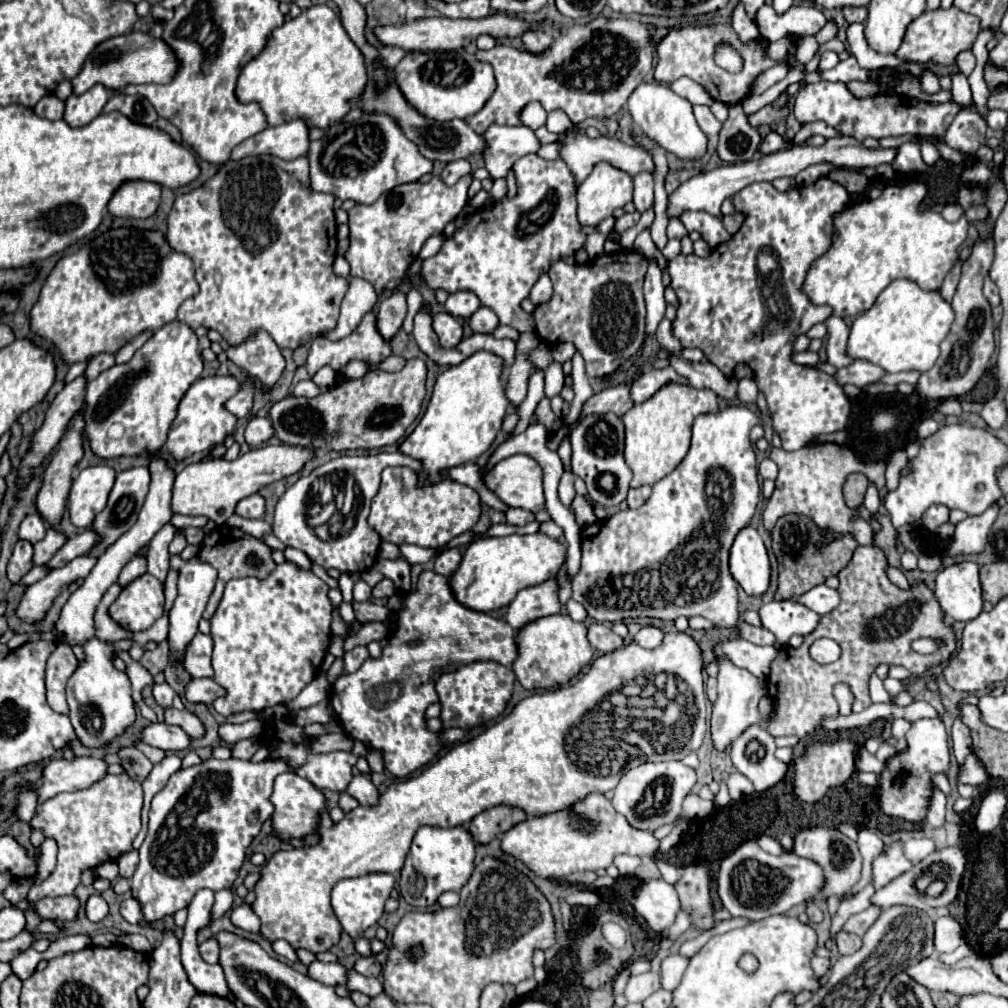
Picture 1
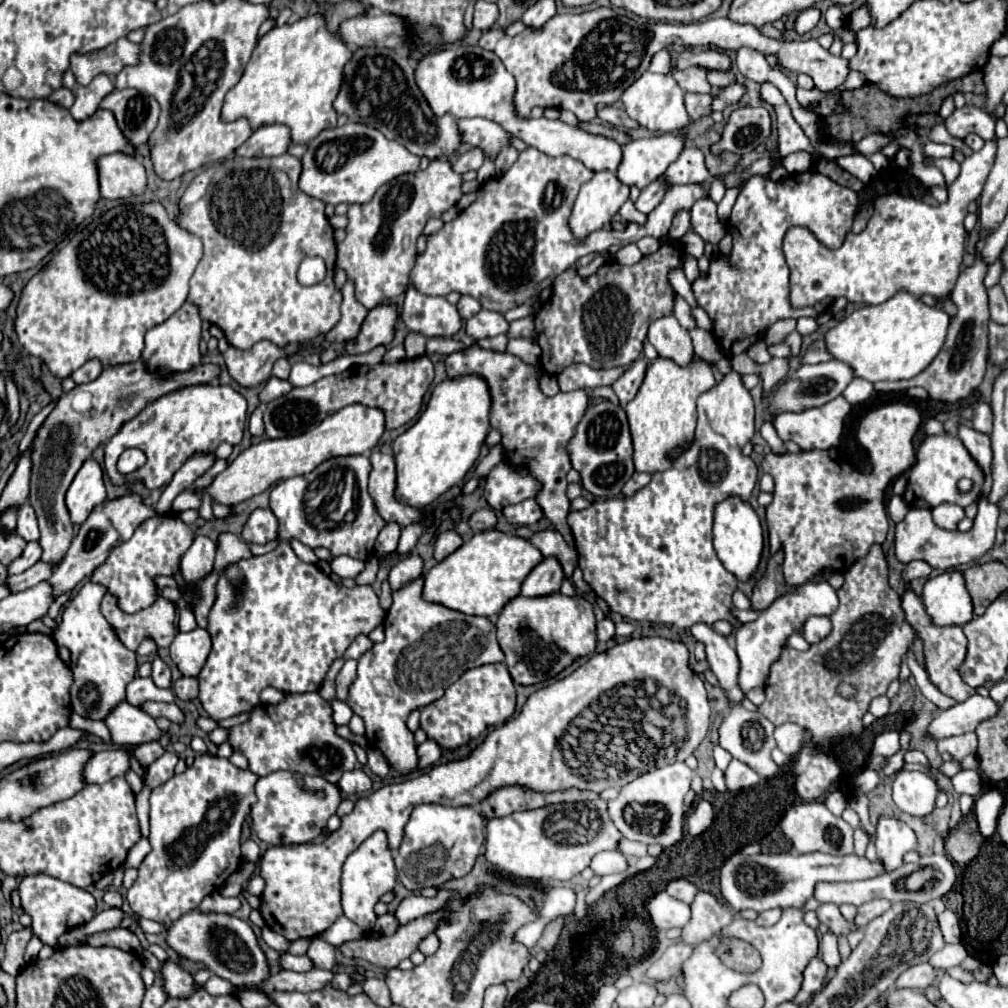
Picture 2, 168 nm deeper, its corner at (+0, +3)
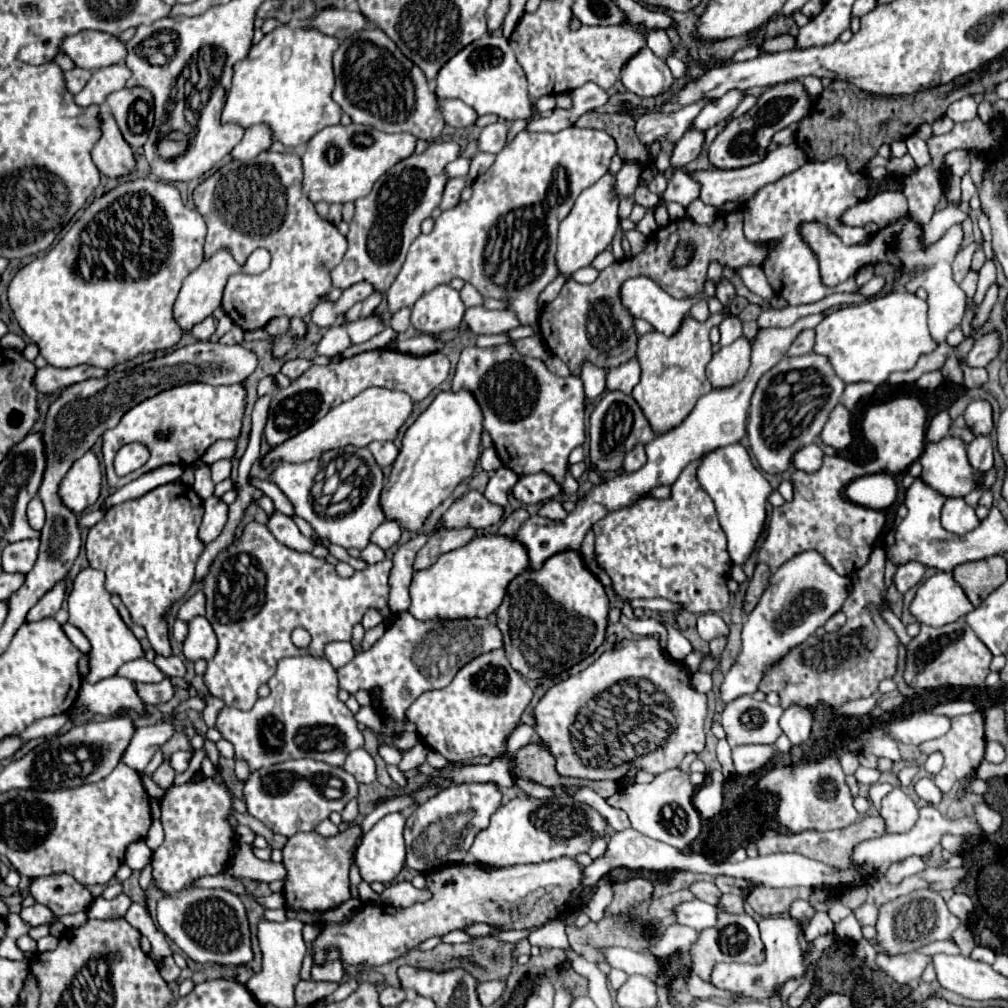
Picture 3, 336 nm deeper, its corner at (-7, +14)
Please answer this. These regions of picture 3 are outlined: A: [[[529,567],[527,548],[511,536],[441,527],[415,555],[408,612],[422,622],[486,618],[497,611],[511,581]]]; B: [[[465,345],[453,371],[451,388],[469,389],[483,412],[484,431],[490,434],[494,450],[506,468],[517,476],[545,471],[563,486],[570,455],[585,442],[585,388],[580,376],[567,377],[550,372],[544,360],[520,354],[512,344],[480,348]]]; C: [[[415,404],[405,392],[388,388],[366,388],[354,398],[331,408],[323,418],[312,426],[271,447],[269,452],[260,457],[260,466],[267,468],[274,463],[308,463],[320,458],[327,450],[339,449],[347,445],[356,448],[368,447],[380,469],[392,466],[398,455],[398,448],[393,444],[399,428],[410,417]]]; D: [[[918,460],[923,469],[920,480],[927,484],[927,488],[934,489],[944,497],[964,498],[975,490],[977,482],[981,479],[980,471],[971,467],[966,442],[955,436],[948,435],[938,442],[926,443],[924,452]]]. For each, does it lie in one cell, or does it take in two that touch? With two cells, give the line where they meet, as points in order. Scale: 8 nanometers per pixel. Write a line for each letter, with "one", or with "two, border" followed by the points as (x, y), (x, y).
A: two, border (478, 533), (467, 543), (443, 553), (429, 567), (414, 573)
B: one
C: two, border (392, 441), (376, 440), (368, 447)
D: one

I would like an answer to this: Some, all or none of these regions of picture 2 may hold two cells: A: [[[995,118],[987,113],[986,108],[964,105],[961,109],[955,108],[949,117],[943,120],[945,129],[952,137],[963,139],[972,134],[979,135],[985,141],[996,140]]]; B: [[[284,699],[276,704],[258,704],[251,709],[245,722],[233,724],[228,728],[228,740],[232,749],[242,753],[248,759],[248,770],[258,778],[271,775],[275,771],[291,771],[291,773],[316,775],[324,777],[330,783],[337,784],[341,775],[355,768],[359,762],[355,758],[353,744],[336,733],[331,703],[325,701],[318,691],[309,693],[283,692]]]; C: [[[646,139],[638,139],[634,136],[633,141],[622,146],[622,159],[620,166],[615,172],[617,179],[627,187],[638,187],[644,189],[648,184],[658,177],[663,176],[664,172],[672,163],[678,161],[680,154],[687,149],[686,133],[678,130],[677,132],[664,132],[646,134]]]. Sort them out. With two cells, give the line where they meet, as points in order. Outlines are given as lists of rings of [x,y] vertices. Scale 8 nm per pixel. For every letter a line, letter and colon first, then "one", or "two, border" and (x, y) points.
A: one
B: one
C: one

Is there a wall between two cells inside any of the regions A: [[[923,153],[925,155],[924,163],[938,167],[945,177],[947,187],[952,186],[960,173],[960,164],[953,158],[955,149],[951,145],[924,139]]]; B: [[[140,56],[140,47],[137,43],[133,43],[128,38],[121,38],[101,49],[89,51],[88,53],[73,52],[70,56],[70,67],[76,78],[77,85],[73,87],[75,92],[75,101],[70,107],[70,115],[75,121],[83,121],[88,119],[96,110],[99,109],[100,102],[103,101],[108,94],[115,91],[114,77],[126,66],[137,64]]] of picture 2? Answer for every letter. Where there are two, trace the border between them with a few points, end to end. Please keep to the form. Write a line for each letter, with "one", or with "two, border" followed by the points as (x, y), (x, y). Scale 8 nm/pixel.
A: two, border (925, 156), (939, 157), (952, 158)
B: two, border (113, 77), (100, 73), (87, 84), (77, 84)

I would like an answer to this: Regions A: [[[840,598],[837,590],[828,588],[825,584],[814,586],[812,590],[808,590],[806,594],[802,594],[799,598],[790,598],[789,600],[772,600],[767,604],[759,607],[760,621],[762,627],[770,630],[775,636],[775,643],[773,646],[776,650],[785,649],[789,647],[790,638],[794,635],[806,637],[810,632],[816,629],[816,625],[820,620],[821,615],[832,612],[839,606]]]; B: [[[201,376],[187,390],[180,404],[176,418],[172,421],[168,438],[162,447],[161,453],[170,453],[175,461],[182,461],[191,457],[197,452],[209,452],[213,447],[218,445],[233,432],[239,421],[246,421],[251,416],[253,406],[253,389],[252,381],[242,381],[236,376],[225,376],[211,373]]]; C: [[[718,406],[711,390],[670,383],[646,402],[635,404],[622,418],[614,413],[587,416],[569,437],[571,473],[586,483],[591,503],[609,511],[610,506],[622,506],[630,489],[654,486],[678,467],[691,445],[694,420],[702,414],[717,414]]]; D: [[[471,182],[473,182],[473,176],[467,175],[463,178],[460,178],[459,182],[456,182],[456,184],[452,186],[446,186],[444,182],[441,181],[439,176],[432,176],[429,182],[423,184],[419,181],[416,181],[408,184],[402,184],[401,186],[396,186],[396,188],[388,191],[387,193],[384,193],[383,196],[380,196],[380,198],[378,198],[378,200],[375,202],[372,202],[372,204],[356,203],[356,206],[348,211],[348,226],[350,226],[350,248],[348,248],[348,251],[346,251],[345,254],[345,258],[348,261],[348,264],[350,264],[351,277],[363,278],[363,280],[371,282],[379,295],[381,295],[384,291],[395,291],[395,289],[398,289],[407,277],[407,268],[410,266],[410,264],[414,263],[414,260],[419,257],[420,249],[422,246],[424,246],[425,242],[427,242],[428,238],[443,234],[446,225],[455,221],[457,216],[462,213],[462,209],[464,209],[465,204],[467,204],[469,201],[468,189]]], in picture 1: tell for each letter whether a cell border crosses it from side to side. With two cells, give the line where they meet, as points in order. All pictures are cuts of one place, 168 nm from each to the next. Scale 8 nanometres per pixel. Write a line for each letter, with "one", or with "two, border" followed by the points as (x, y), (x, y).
A: two, border (796, 600), (808, 607), (820, 615)
B: two, border (243, 381), (236, 393), (223, 404), (238, 421)
C: two, border (621, 418), (624, 427), (623, 457), (632, 472), (632, 477), (629, 481), (630, 488)
D: one

